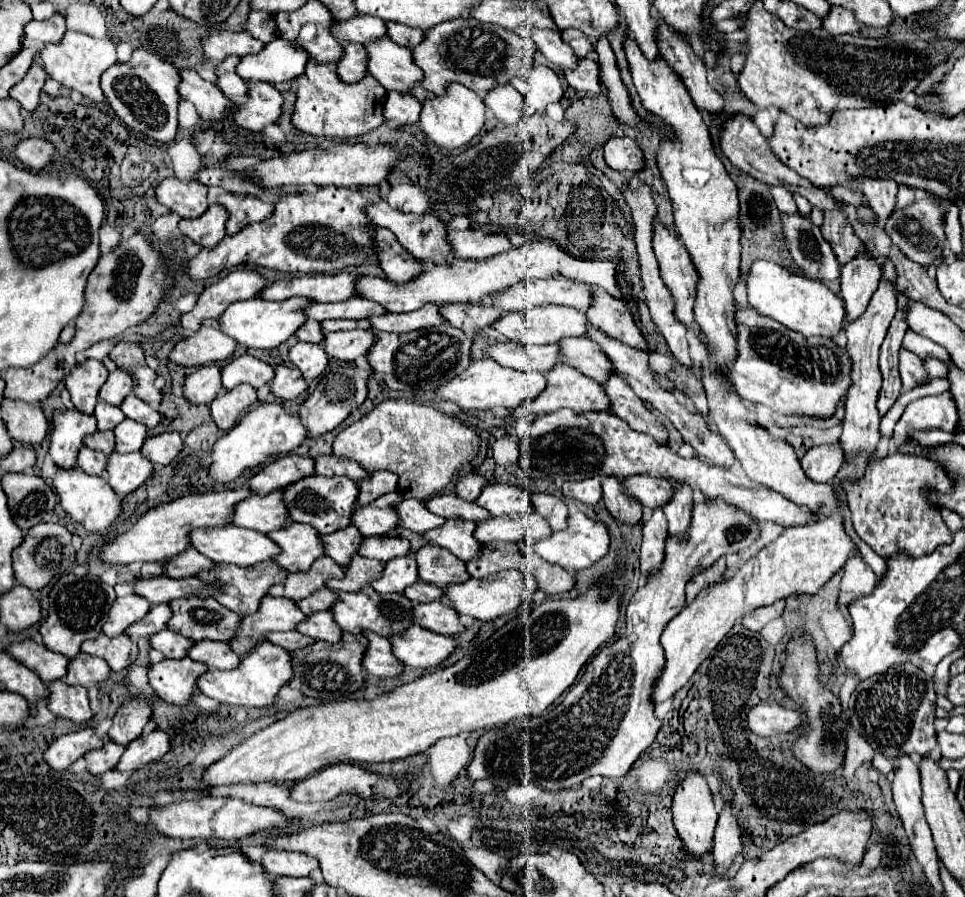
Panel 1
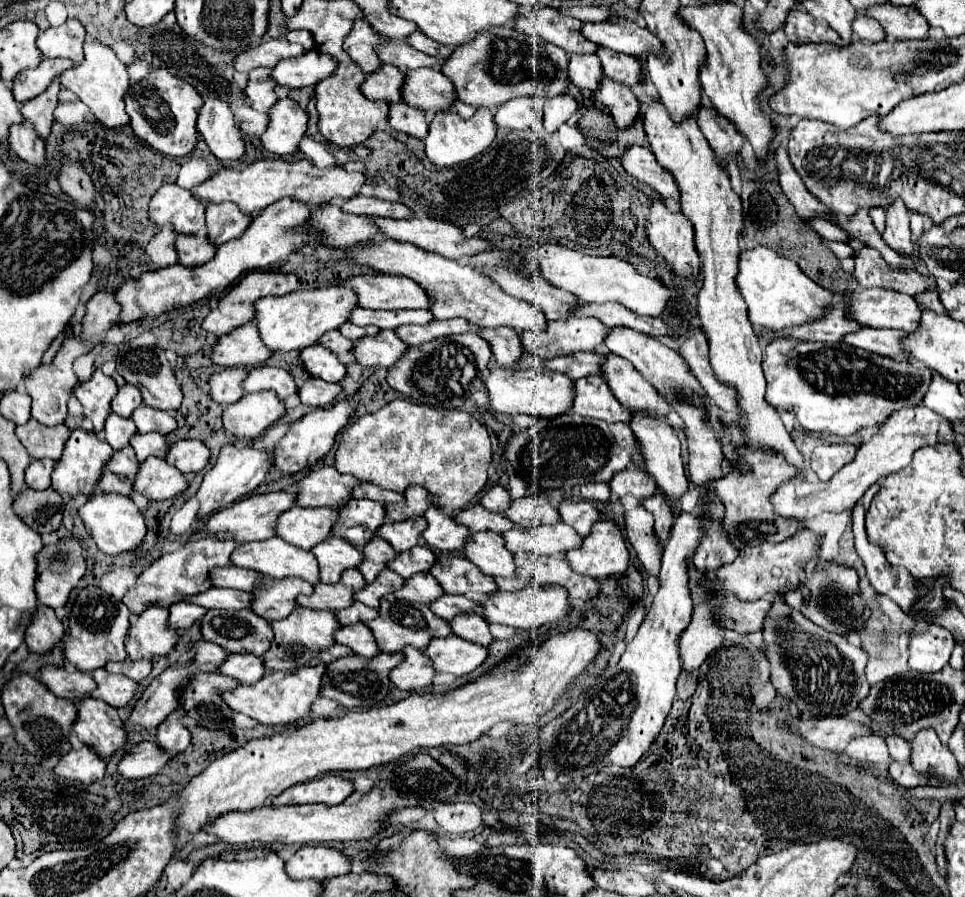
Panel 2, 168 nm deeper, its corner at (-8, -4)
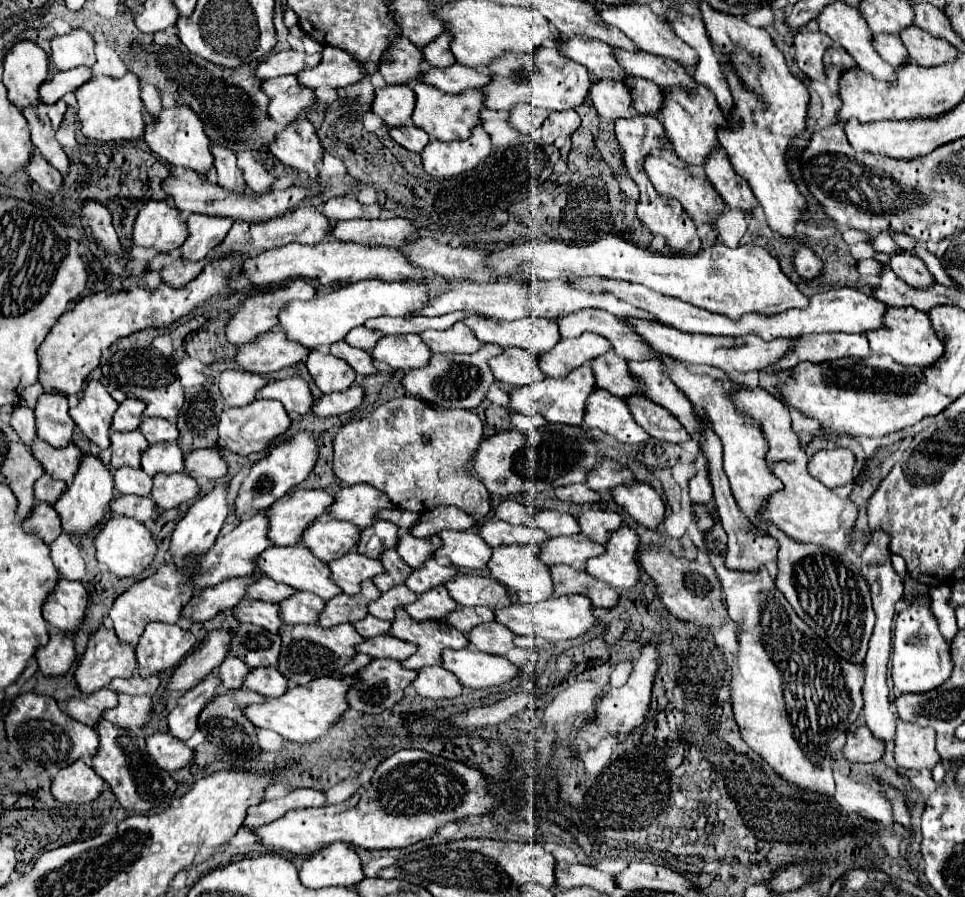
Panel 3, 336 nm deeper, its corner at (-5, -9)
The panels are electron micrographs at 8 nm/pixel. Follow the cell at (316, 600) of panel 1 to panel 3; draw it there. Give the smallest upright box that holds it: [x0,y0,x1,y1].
[352,615,390,637]

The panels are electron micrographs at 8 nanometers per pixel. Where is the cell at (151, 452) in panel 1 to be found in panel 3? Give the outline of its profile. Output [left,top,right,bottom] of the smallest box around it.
[186,449,226,481]

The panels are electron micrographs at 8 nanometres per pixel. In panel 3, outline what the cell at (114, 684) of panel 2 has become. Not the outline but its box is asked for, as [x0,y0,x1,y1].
[104,693,152,729]

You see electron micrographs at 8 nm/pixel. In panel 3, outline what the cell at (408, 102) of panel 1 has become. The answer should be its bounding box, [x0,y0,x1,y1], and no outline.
[390,123,428,153]

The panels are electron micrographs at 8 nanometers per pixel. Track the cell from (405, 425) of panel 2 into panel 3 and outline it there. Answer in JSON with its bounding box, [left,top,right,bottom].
[334,397,490,519]

